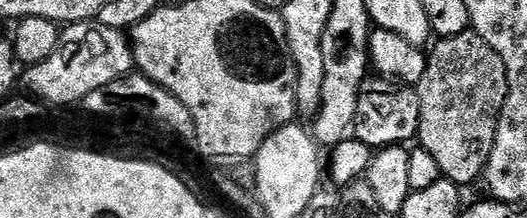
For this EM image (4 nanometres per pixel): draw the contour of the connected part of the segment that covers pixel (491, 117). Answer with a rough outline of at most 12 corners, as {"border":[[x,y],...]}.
{"border":[[436,40],[418,144],[460,187],[484,176],[507,98],[501,55]]}

